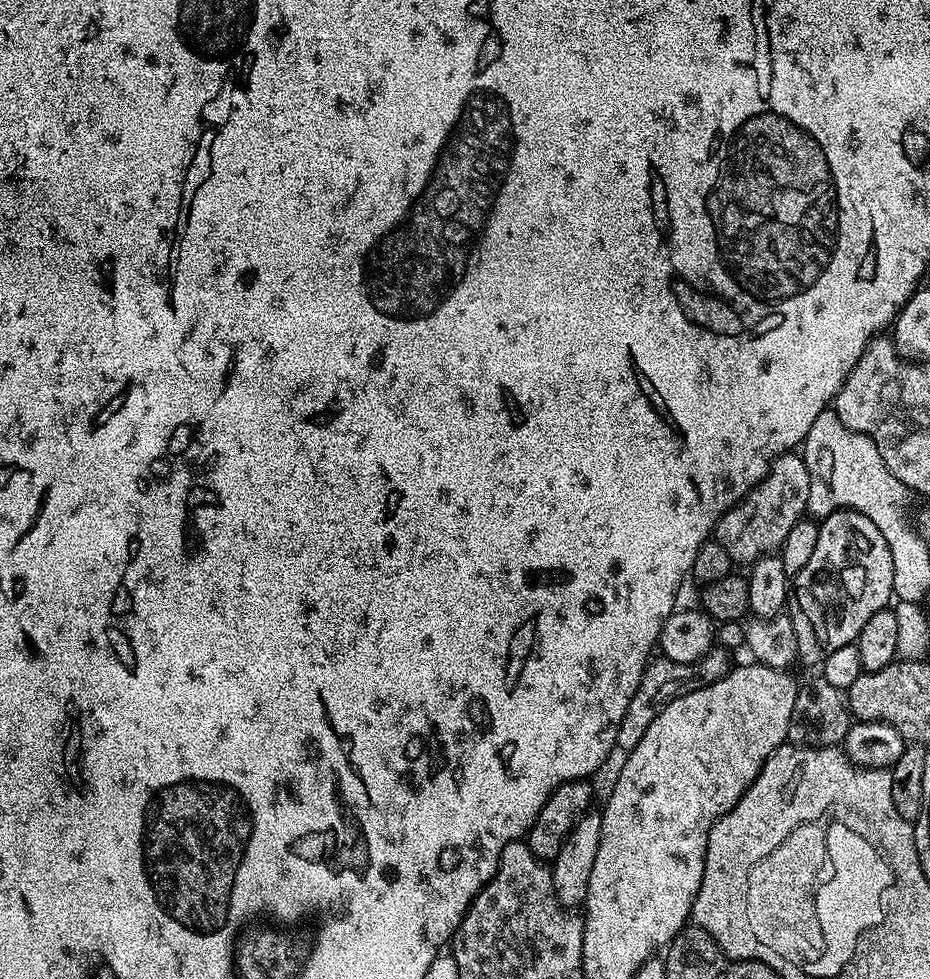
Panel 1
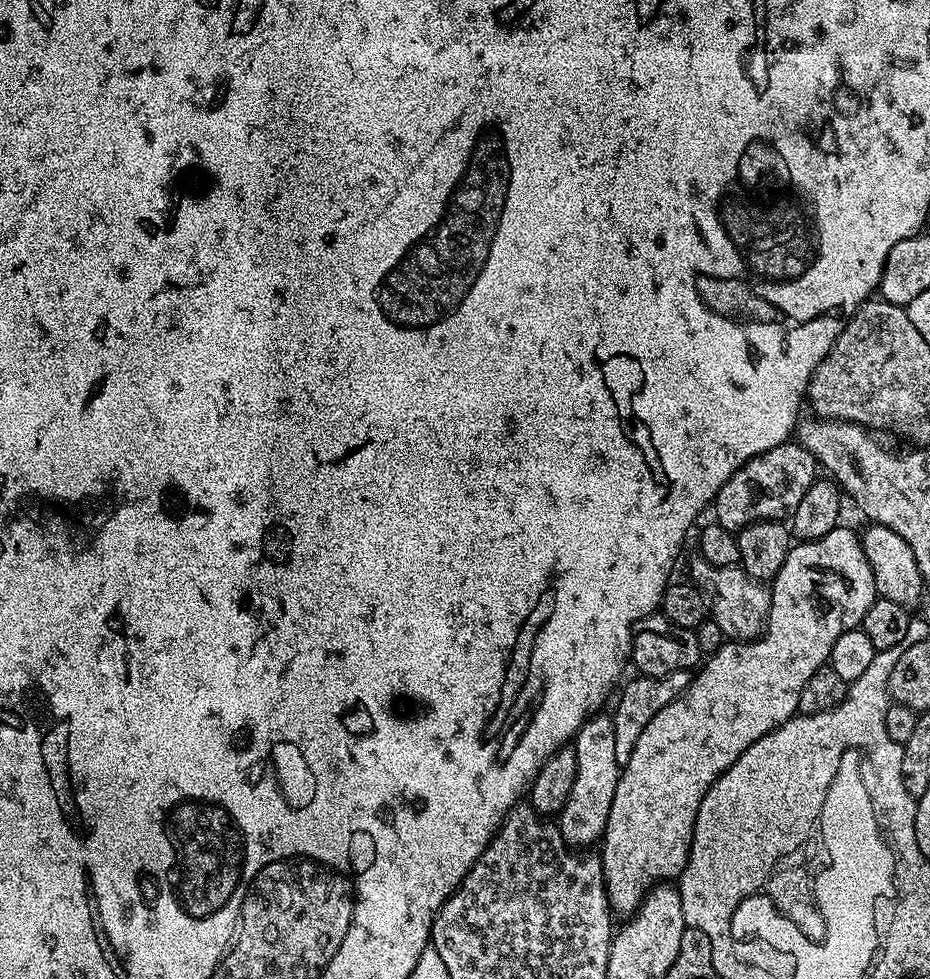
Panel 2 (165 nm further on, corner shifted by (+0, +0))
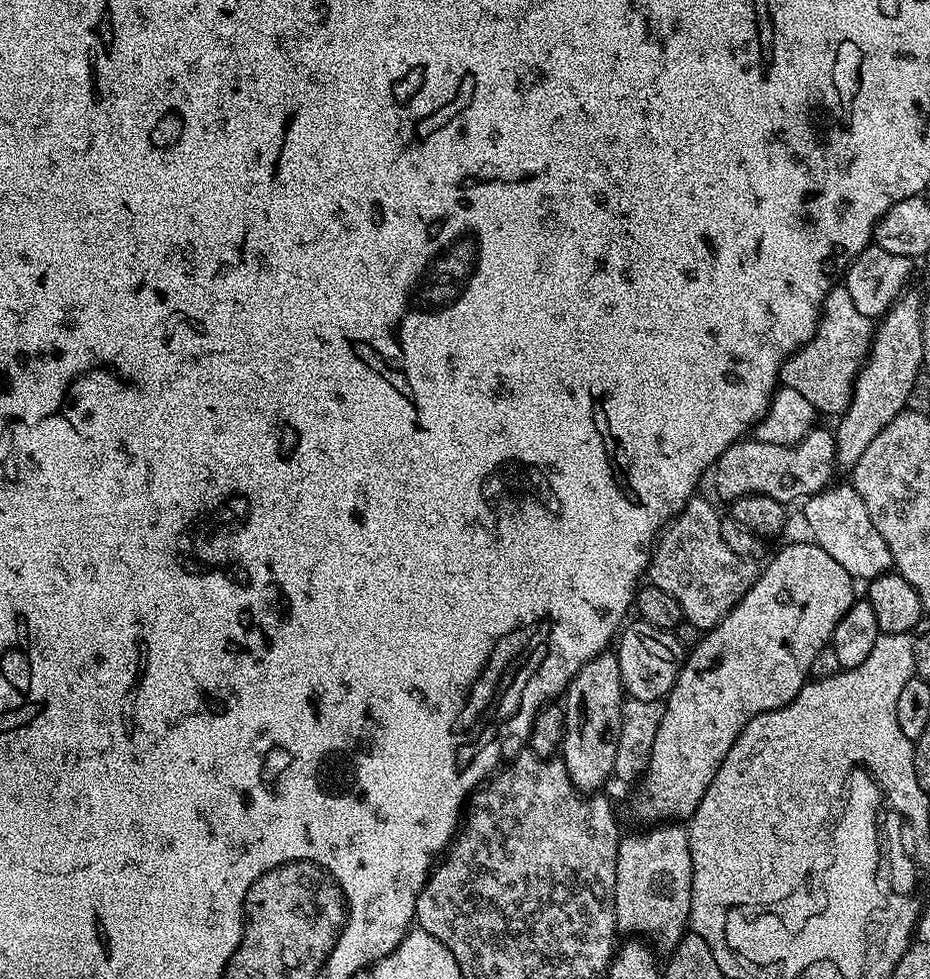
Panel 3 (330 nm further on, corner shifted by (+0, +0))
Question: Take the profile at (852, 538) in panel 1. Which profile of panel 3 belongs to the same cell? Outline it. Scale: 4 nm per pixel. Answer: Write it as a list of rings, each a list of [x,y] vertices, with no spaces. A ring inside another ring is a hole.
[[[815,542],[807,543],[788,544],[765,568],[763,565],[762,571],[757,575],[744,597],[714,627],[707,629],[701,635],[698,644],[687,653],[684,663],[680,665],[680,673],[674,682],[672,691],[664,700],[662,722],[658,722],[658,734],[654,734],[654,746],[652,754],[648,758],[648,768],[638,784],[640,787],[636,792],[636,816],[638,819],[652,820],[648,822],[684,822],[691,818],[694,810],[698,810],[698,802],[702,798],[702,794],[706,794],[714,774],[718,774],[718,766],[722,766],[726,754],[730,754],[738,734],[742,734],[742,730],[746,730],[746,726],[758,714],[786,706],[804,689],[804,685],[809,683],[811,663],[820,650],[829,647],[842,614],[846,614],[846,610],[850,610],[850,606],[854,603],[854,595],[852,596],[854,578],[846,570],[842,570],[842,566],[838,566],[838,562],[834,562],[834,558],[830,558],[830,554],[826,554],[826,550],[819,548]]]

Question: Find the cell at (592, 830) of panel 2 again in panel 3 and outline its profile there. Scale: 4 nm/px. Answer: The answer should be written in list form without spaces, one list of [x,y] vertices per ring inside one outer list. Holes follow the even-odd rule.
[[[615,651],[601,652],[568,684],[563,697],[564,743],[562,759],[572,785],[581,794],[596,794],[614,776],[614,758],[618,754],[618,734],[620,733],[620,708],[626,699],[624,684],[620,680],[618,658]]]

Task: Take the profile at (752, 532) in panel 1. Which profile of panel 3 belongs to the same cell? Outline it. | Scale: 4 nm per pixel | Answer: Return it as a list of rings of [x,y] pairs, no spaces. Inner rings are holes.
[[[823,426],[813,428],[794,445],[774,446],[758,442],[754,438],[741,438],[716,460],[714,465],[716,492],[725,502],[743,496],[765,496],[788,506],[791,505],[791,500],[800,502],[813,496],[815,492],[824,491],[826,485],[833,479],[831,476],[835,468],[836,438]]]

